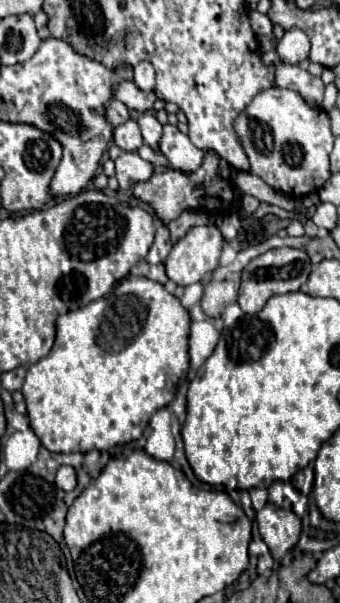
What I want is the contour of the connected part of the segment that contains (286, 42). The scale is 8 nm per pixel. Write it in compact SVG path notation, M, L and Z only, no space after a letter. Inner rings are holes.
M288 29L284 37L278 41L276 53L280 61L286 61L288 65L298 65L300 61L308 59L310 53L310 39L300 29Z

